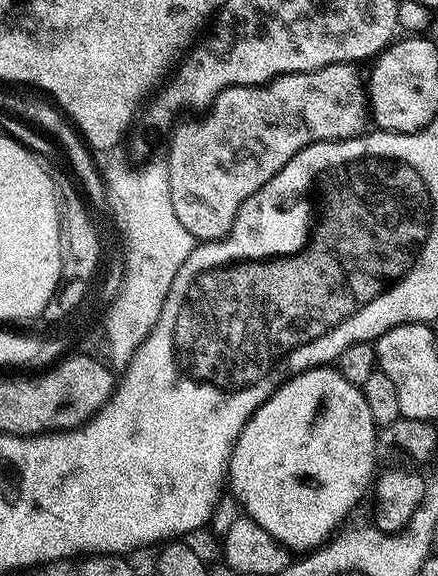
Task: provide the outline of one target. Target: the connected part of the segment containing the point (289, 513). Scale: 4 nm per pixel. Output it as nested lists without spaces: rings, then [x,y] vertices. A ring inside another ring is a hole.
[[[323,366],[320,368],[310,368],[306,372],[301,372],[299,376],[291,376],[289,380],[286,381],[282,387],[277,388],[273,394],[266,399],[260,405],[260,407],[250,415],[250,420],[244,426],[244,430],[239,434],[237,442],[234,443],[234,448],[230,452],[230,462],[228,465],[228,488],[234,491],[234,496],[239,500],[240,503],[246,507],[245,515],[249,517],[249,519],[257,522],[261,528],[264,530],[268,530],[268,534],[272,534],[272,538],[276,538],[278,543],[282,545],[283,548],[287,550],[293,550],[295,553],[298,551],[298,554],[305,554],[315,548],[322,547],[323,544],[326,543],[327,540],[331,539],[347,523],[346,515],[349,514],[350,511],[353,510],[354,507],[357,506],[358,503],[362,500],[362,495],[367,495],[368,489],[372,484],[372,477],[375,475],[376,467],[374,468],[374,446],[376,447],[376,425],[374,419],[372,418],[372,413],[368,410],[368,402],[364,402],[364,394],[362,393],[361,387],[357,384],[353,384],[352,382],[348,382],[345,378],[342,377],[338,373],[337,367],[334,366]]]

